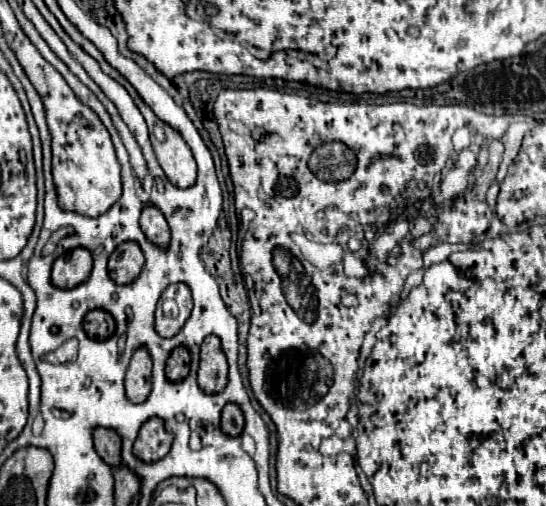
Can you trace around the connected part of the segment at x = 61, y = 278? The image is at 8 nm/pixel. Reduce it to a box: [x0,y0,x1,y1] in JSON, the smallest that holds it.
[52,247,92,289]

